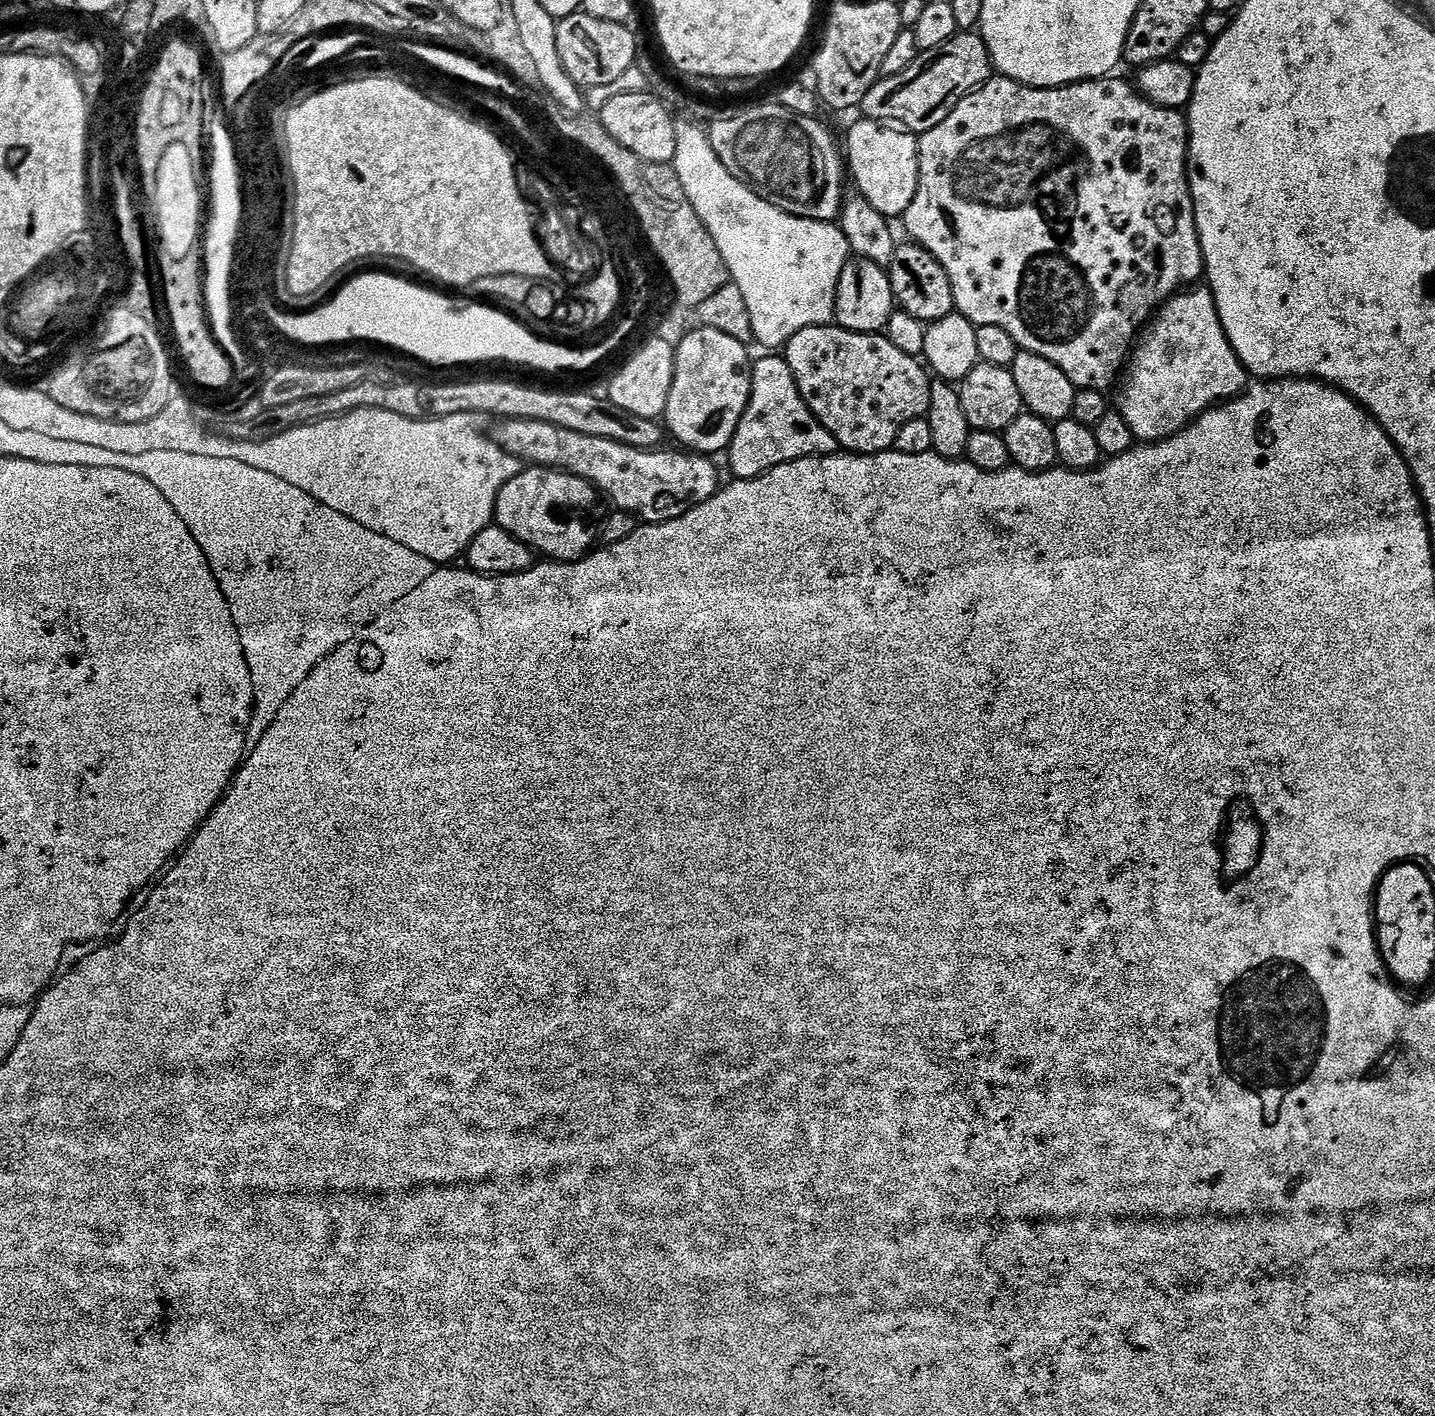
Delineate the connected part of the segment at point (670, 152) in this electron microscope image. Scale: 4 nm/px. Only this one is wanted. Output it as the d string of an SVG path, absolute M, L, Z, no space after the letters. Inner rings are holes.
M651 91L634 94L618 94L606 102L606 106L598 114L598 119L606 130L626 150L634 150L638 158L645 164L672 164L676 158L676 126L672 120L673 113L669 105Z

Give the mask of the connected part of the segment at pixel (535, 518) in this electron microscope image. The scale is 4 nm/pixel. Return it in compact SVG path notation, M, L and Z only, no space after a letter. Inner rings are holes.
M528 466L520 471L502 490L496 499L496 514L494 524L504 531L508 531L514 538L520 540L533 553L547 558L552 562L571 562L582 560L593 551L592 528L583 524L576 516L559 516L559 512L588 512L596 504L598 497L597 488L590 482L578 478L569 472L560 472L557 468L541 468L539 466Z

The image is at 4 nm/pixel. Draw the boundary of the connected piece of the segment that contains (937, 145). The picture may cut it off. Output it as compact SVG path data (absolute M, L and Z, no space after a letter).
M993 75L981 88L975 88L969 96L962 98L962 102L958 102L934 130L919 137L918 190L914 202L910 202L910 210L906 210L902 217L905 230L912 235L909 237L930 250L930 254L938 258L942 270L946 270L954 290L955 311L959 315L965 316L977 328L1002 326L1023 351L1054 362L1076 389L1089 388L1092 392L1106 391L1115 382L1116 375L1118 380L1138 333L1153 319L1157 309L1181 290L1195 285L1199 276L1201 279L1205 275L1204 255L1188 189L1188 121L1185 113L1152 104L1129 81L1127 84L1124 80L1112 79L1116 78L1081 80L1063 88L1031 88L1008 76Z

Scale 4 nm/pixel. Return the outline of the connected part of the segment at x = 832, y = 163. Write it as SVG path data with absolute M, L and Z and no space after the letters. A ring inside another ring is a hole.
M779 102L756 104L753 108L742 109L737 116L724 116L714 121L712 128L707 129L708 141L714 154L718 154L722 161L722 166L726 166L726 170L730 170L730 174L734 174L742 186L758 194L758 198L770 202L770 206L778 206L778 210L798 218L832 222L839 217L846 199L846 160L831 130L818 121L811 116L794 114Z

